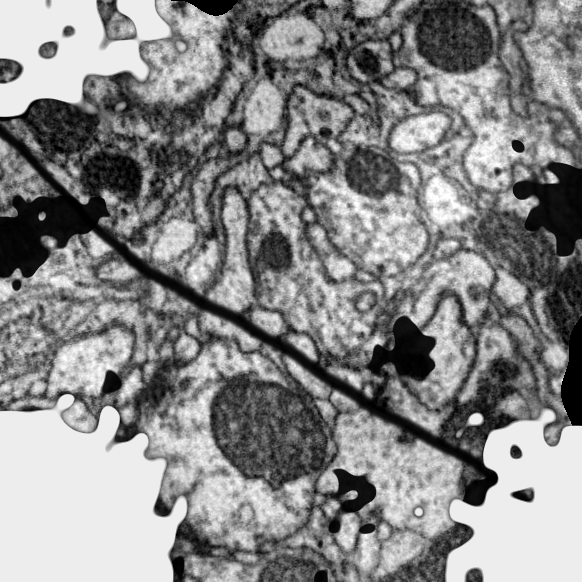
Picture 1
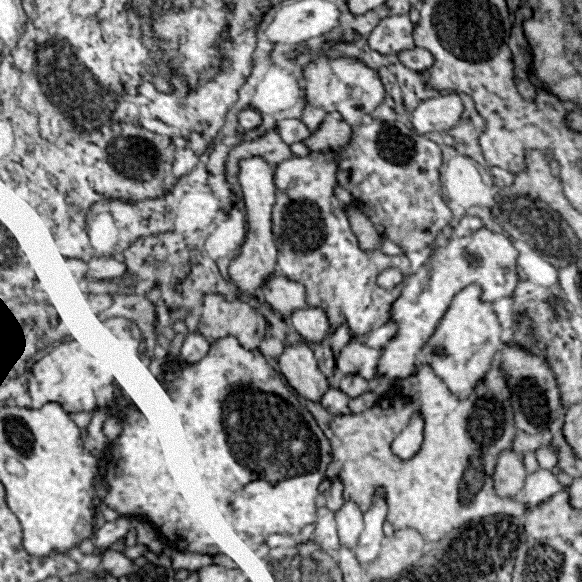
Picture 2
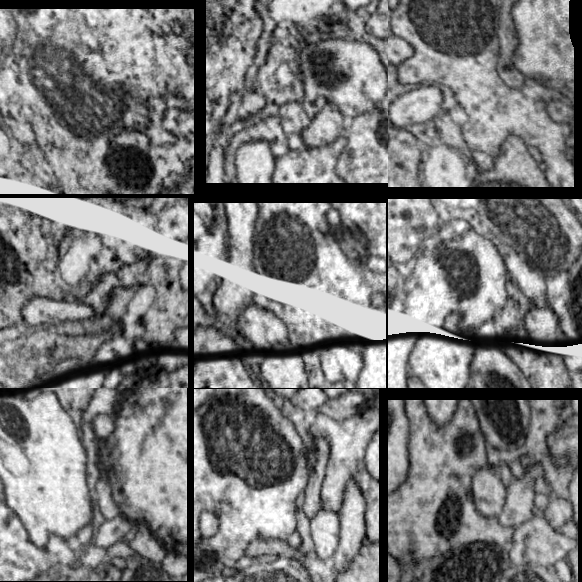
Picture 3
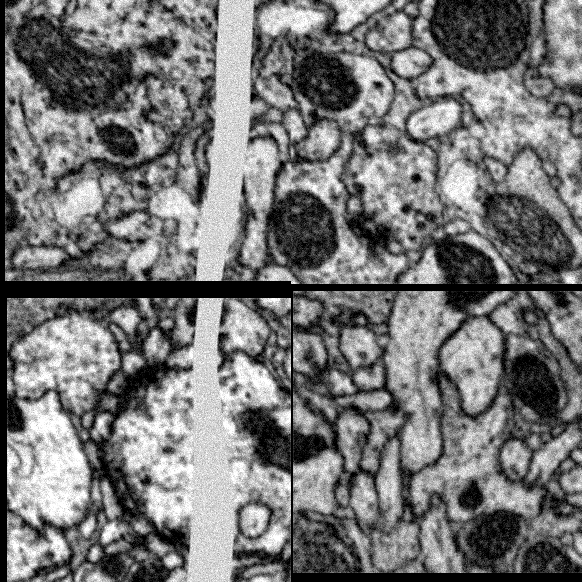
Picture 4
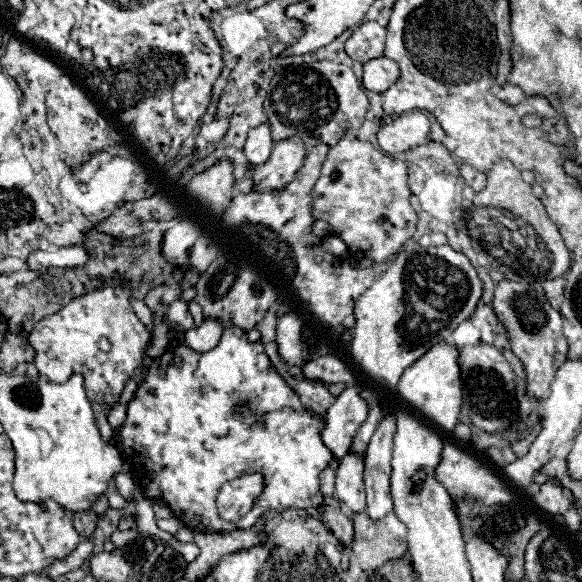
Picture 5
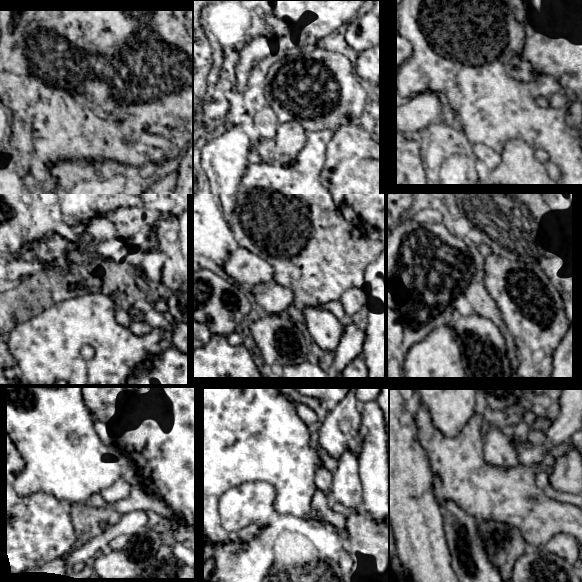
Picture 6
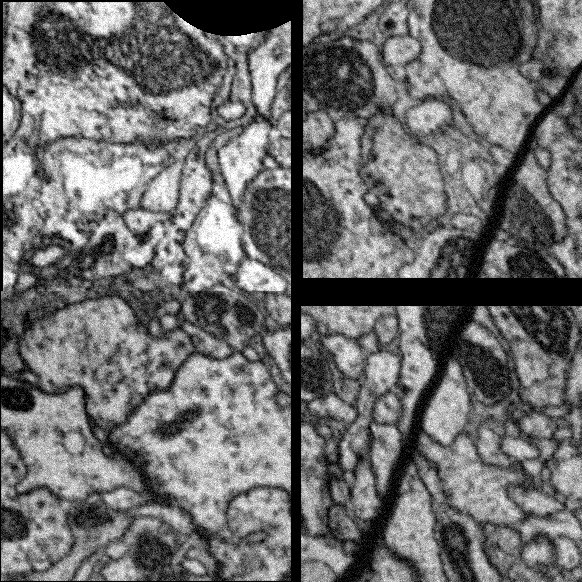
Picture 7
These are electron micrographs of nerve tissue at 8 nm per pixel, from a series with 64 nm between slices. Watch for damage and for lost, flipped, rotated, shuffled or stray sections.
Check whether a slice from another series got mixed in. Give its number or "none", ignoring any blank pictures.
none

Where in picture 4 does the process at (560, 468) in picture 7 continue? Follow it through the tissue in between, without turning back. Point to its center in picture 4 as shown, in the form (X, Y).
(577, 480)

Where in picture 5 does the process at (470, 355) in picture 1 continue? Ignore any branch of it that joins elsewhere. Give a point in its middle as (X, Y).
(430, 391)

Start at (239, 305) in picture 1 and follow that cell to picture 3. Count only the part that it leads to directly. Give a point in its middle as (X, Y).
(256, 166)

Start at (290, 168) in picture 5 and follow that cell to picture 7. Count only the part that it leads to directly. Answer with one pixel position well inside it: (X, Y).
(318, 129)

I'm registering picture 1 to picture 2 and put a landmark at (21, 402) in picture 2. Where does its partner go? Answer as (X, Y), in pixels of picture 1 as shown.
(37, 387)

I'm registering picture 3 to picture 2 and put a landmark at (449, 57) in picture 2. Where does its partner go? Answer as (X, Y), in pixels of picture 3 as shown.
(432, 48)

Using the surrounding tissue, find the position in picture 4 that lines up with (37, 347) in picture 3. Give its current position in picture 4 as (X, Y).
(34, 308)

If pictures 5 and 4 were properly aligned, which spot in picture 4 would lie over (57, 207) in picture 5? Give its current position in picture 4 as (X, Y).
(35, 208)

